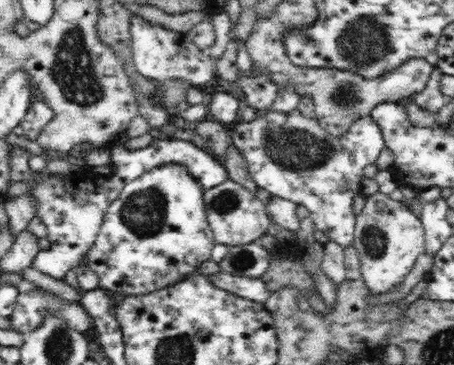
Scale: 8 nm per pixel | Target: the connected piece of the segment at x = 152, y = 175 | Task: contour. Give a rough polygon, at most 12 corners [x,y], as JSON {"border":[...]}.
{"border":[[169,164],[127,183],[85,254],[142,296],[212,258],[203,187]]}

